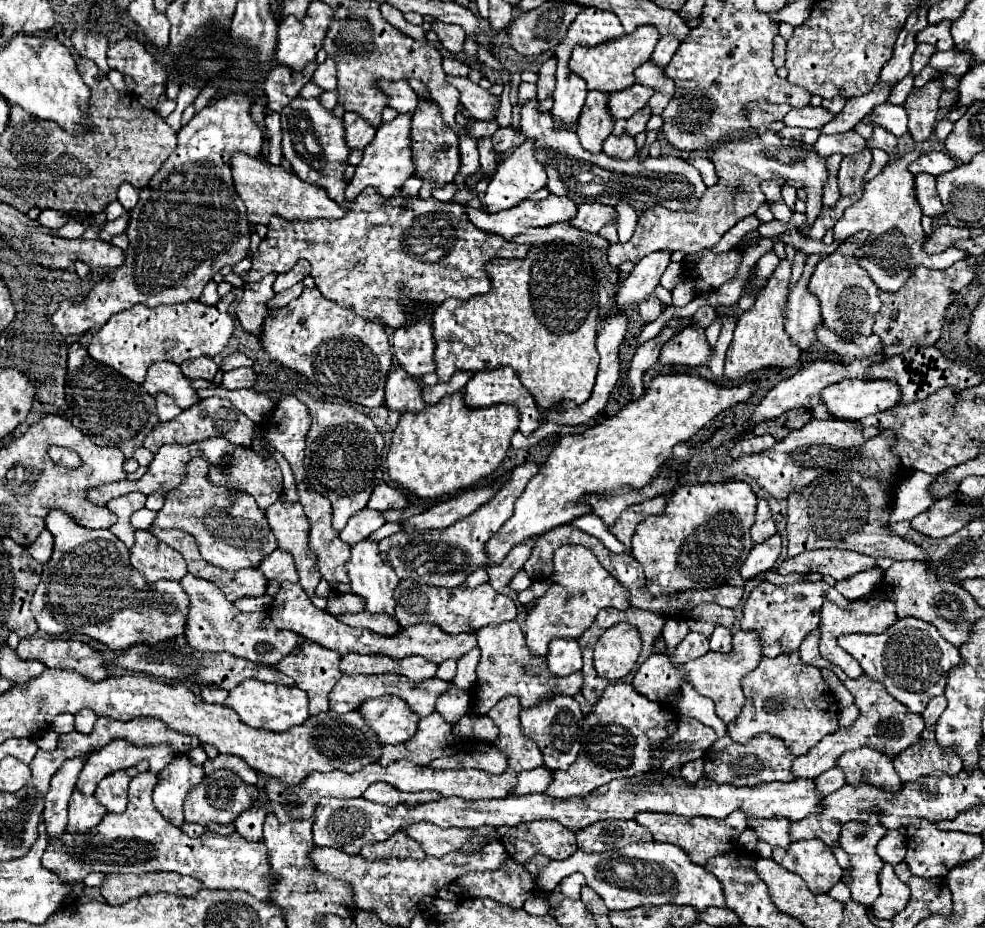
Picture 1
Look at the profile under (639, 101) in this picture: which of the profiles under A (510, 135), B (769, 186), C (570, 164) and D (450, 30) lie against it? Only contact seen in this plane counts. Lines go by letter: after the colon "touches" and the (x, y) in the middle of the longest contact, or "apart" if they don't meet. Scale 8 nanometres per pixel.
A: apart
B: apart
C: apart
D: apart

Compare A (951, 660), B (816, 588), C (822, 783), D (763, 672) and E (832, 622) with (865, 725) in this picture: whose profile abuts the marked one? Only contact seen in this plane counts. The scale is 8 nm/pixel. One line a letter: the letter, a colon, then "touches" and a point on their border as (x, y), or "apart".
A: touches (890, 694)
B: touches (805, 637)
C: touches (824, 771)
D: touches (818, 742)
E: touches (834, 663)

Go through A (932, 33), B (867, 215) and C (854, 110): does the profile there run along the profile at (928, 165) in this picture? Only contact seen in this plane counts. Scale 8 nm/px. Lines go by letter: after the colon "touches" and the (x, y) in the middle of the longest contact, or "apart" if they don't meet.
A: apart
B: touches (912, 162)
C: apart

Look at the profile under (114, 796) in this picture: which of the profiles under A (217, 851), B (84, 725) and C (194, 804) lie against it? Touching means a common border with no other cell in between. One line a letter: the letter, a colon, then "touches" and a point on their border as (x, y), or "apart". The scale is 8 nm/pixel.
A: touches (127, 797)
B: apart
C: apart

